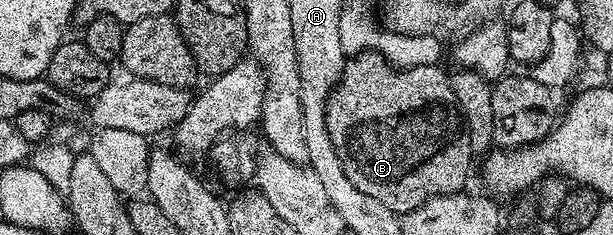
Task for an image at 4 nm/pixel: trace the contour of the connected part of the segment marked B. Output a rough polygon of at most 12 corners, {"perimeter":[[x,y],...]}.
{"perimeter":[[345,62],[343,174],[404,214],[460,192],[475,153],[447,72]]}

